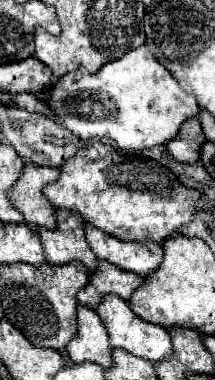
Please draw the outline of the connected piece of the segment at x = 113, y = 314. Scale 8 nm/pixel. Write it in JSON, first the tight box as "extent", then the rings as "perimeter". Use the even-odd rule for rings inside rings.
{"extent":[97,295,173,363],"perimeter":[[[105,295],[103,303],[101,303],[101,309],[97,309],[97,315],[101,317],[103,325],[107,327],[109,331],[109,343],[113,347],[119,347],[119,349],[125,349],[141,359],[147,359],[151,363],[161,363],[165,359],[169,359],[173,355],[173,343],[171,343],[171,335],[167,333],[167,329],[161,329],[159,325],[153,325],[153,323],[147,323],[143,319],[139,319],[127,301],[123,301],[121,297],[115,297],[115,295]]]}

